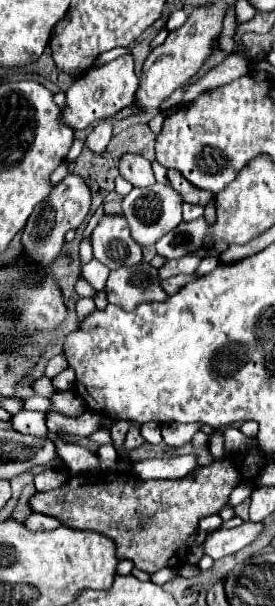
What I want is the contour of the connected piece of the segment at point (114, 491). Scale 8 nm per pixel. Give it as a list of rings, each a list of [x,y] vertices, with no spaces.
[[[223,457],[207,467],[193,469],[183,479],[143,481],[135,475],[111,471],[73,475],[59,489],[35,493],[29,505],[33,511],[51,515],[67,527],[107,535],[115,541],[119,559],[131,559],[137,569],[155,573],[163,567],[179,569],[183,565],[189,553],[187,539],[197,531],[199,521],[219,513],[239,483],[241,475],[235,463]]]

